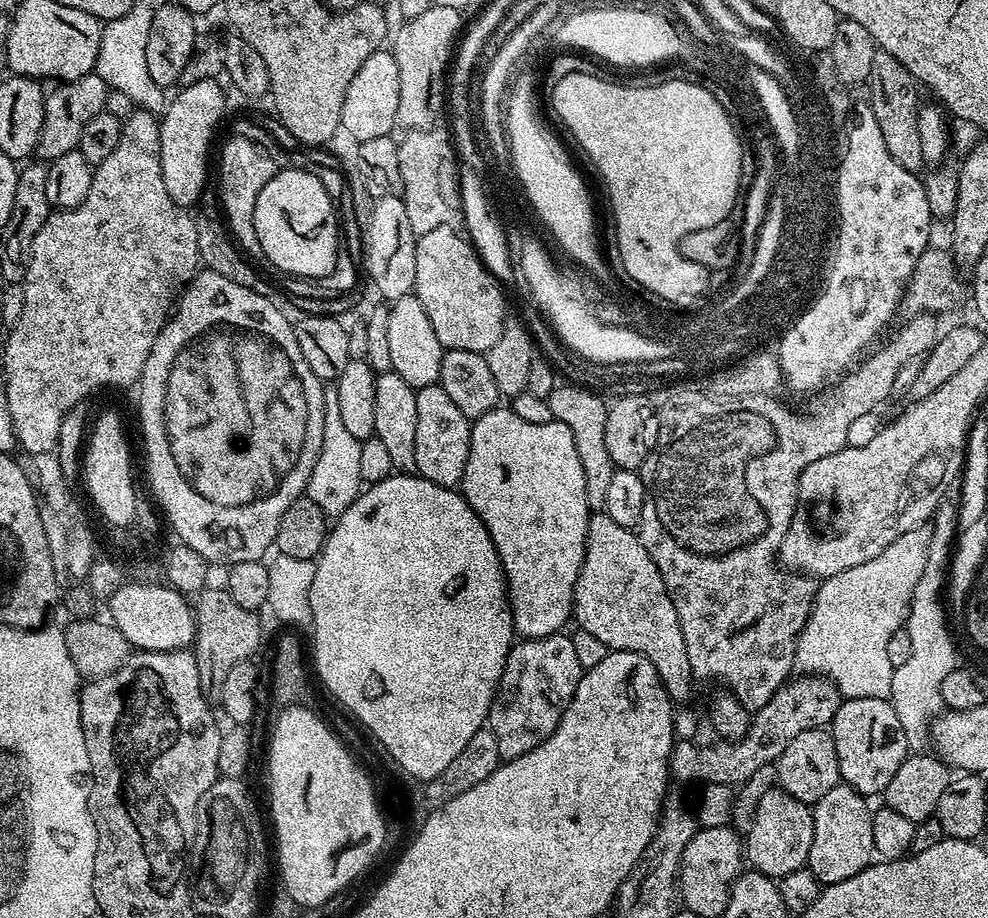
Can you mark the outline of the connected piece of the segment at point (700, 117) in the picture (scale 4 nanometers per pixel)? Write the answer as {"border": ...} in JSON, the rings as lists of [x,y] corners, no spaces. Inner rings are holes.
{"border":[[[591,71],[566,73],[550,88],[550,99],[560,121],[578,138],[602,174],[612,203],[614,248],[616,244],[620,251],[622,271],[634,278],[637,289],[645,288],[672,304],[684,304],[702,295],[710,272],[686,260],[678,246],[684,235],[726,219],[734,206],[742,170],[742,140],[736,137],[733,117],[701,85],[672,80],[658,86],[627,88],[615,79],[602,81]]]}

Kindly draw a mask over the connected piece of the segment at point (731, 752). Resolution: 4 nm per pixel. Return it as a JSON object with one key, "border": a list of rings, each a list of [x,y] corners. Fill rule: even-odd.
{"border":[[[797,675],[791,682],[784,683],[770,698],[770,702],[766,702],[766,706],[754,713],[741,740],[733,742],[717,739],[713,748],[695,748],[692,740],[675,741],[668,759],[669,777],[680,782],[702,780],[709,784],[729,786],[744,784],[767,764],[768,767],[775,765],[782,750],[786,750],[786,746],[790,746],[792,739],[798,738],[802,730],[831,725],[834,714],[838,714],[840,703],[841,694],[827,676]]]}

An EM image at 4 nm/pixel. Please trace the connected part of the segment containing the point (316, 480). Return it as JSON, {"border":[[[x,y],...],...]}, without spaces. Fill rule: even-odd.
{"border":[[[325,383],[322,450],[318,454],[318,462],[314,462],[314,470],[310,474],[306,489],[310,502],[315,502],[317,506],[322,506],[325,516],[335,518],[342,515],[360,497],[362,491],[361,454],[362,441],[358,438],[353,438],[342,422],[338,407],[338,390],[335,383]]]}

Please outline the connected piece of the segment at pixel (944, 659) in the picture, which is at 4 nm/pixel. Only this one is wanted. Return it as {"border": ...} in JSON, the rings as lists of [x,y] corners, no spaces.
{"border":[[[936,545],[929,547],[926,570],[922,570],[922,578],[918,578],[918,586],[914,586],[912,601],[908,607],[906,627],[910,634],[910,658],[906,658],[902,666],[892,670],[890,702],[898,714],[898,722],[902,722],[902,730],[906,730],[908,747],[916,754],[925,751],[930,740],[932,722],[945,711],[942,682],[946,674],[950,674],[950,670],[958,666],[956,644],[952,641],[951,630],[948,629],[949,613],[942,599],[946,592],[949,557],[948,550]]]}

